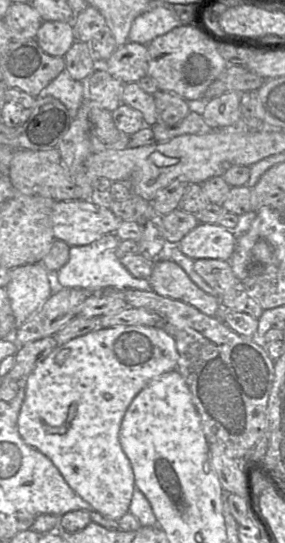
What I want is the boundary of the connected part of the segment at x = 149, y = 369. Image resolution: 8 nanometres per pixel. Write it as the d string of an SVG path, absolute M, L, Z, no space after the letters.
M115 326L100 328L86 335L74 338L63 345L59 345L47 358L39 363L33 372L26 378L25 398L19 412L17 423L19 434L28 445L47 456L52 461L67 484L76 494L92 506L93 511L100 513L106 518L118 521L129 512L131 499L136 489L132 466L125 455L119 440L120 426L123 417L129 405L141 390L163 374L177 368L178 358L179 354L174 337L164 328L160 327Z

